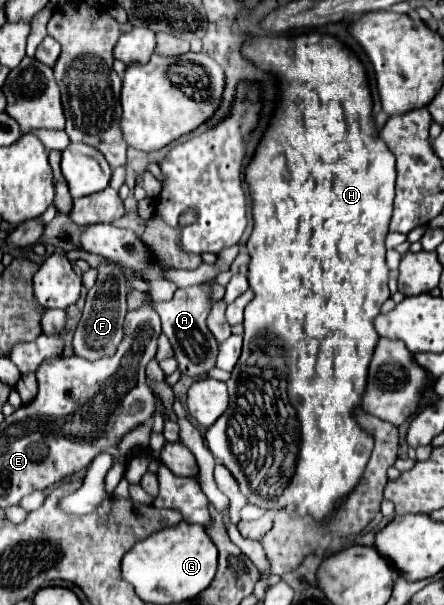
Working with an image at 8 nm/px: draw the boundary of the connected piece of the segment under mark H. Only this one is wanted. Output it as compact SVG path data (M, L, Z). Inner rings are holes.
M303 34L299 38L257 38L243 46L243 56L257 66L275 72L281 78L281 104L257 148L255 158L251 160L245 176L249 182L251 198L253 198L253 218L255 228L247 242L247 250L251 256L249 262L249 286L255 292L255 298L245 308L245 338L243 338L243 354L235 364L231 378L225 382L229 388L229 406L217 418L217 422L207 430L205 442L211 454L229 468L229 472L239 480L239 490L247 496L249 504L261 504L271 510L285 510L289 504L295 506L295 516L313 516L317 522L327 522L333 512L339 508L339 500L347 498L353 488L357 488L363 478L363 468L371 456L373 440L371 434L359 428L355 420L355 410L361 404L361 396L367 386L367 368L373 356L373 350L379 342L379 334L373 328L373 318L379 316L381 304L389 298L387 276L389 268L385 262L385 236L389 232L389 220L393 212L395 198L395 156L389 152L385 142L377 140L375 122L371 118L371 92L365 78L365 68L361 62L335 38L327 34Z

